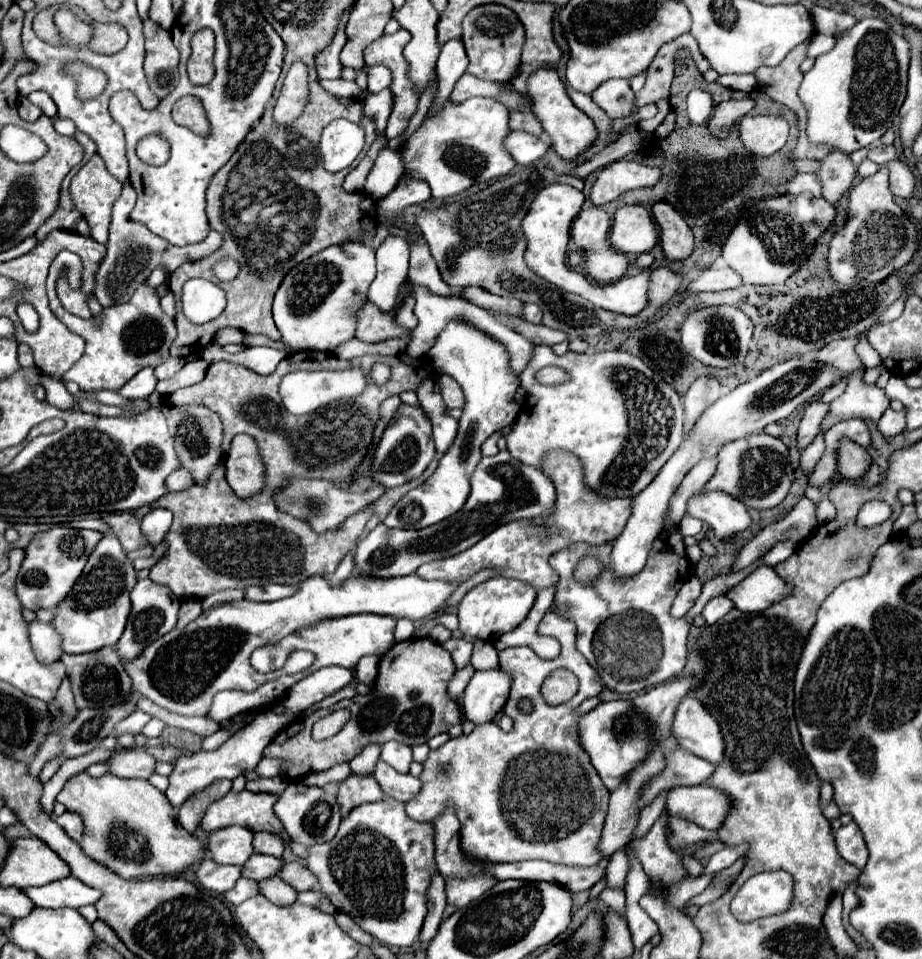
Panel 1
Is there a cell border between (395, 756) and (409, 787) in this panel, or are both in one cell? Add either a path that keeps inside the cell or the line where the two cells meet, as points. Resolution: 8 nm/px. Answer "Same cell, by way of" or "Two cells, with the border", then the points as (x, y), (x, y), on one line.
Two cells, with the border (380, 759), (382, 759), (384, 762), (387, 762), (390, 766), (392, 766), (392, 768), (394, 768), (394, 770), (397, 770), (402, 774), (410, 773)

